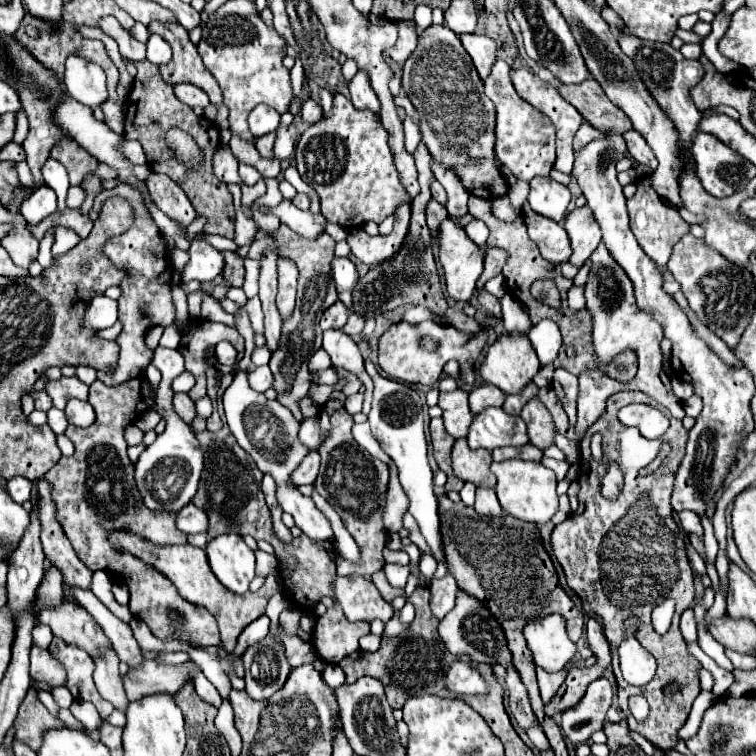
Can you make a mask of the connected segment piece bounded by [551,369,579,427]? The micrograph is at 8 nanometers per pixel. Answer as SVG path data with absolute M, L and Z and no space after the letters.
M555 369L551 387L555 389L559 401L563 403L563 409L569 417L569 425L573 427L575 419L577 419L577 391L579 391L577 389L577 377L565 369Z

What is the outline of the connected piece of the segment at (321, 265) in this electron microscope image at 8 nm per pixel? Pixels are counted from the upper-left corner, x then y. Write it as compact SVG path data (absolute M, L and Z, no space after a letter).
M279 225L277 231L269 233L263 231L265 235L273 237L273 241L279 247L279 253L283 257L289 257L291 261L295 261L295 265L299 267L299 285L297 285L297 305L291 313L291 317L287 321L283 321L283 331L281 331L281 339L279 339L279 349L273 353L269 367L275 375L275 385L273 389L277 391L277 399L281 405L289 407L293 411L293 415L303 421L301 411L299 411L299 399L307 397L307 391L311 387L311 377L309 377L309 369L307 363L311 359L311 355L317 351L317 347L321 347L321 337L323 337L323 329L319 327L319 317L323 315L323 311L327 307L331 307L337 301L337 291L335 291L335 281L331 277L331 259L335 257L335 241L329 235L321 235L319 239L303 239L301 235L297 235L295 231L291 231L287 225Z

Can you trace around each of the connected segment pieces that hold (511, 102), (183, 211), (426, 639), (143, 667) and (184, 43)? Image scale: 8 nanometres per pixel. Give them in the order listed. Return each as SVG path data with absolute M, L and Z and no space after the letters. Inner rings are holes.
M495 61L483 85L485 95L493 101L497 111L495 157L499 159L499 163L521 181L531 181L537 175L549 175L556 160L556 130L551 125L551 119L517 95L509 79L509 65L505 61Z
M149 175L147 179L147 189L151 193L153 203L171 219L181 223L183 227L189 227L197 213L191 207L189 199L185 197L183 189L175 185L167 175Z
M419 585L407 597L407 601L413 603L413 607L415 607L415 619L403 637L389 639L383 635L379 651L367 653L367 651L359 649L339 663L339 667L345 671L347 683L355 683L363 675L377 677L385 685L385 695L387 695L388 703L393 705L393 709L401 709L405 705L407 697L443 691L443 677L447 673L447 665L451 665L451 661L457 659L447 651L447 647L437 636L440 621L433 617L431 609L429 609L429 587ZM439 653L442 653L442 659L439 659Z
M191 659L183 665L159 665L155 661L143 661L137 669L131 669L123 677L123 685L129 701L137 701L155 693L177 693L183 685L193 683L195 673L201 671Z
M153 21L149 25L149 33L161 35L173 49L171 63L159 67L161 75L167 83L171 83L171 85L193 83L209 95L209 101L213 105L223 103L223 95L221 95L221 89L219 89L215 77L205 69L205 65L203 65L197 49L193 47L187 31L179 23Z

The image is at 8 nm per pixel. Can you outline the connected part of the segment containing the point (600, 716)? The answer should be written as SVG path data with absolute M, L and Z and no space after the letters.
M605 677L595 679L579 705L573 705L563 713L561 729L571 743L585 743L593 731L601 729L605 723L605 713L611 707L613 689Z

